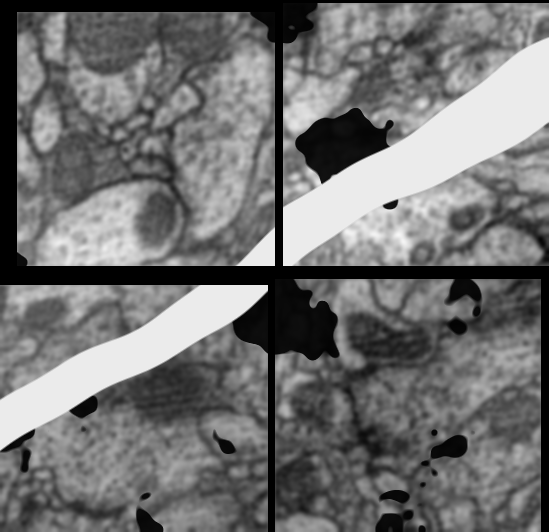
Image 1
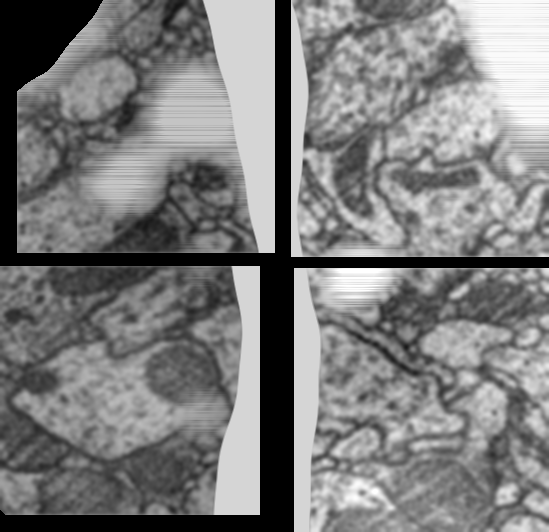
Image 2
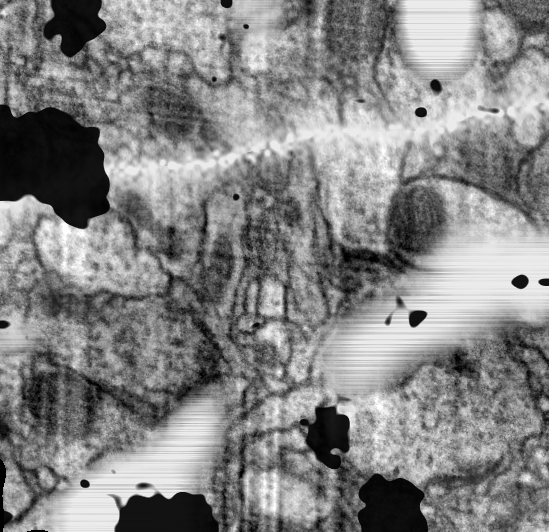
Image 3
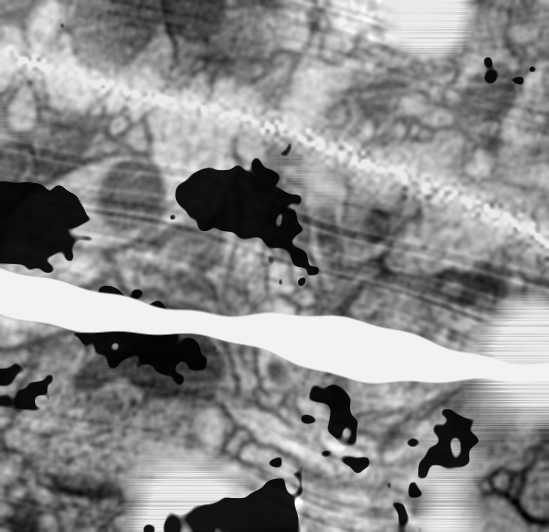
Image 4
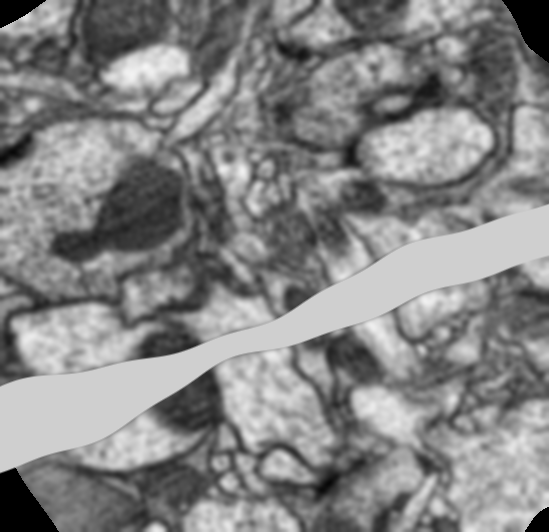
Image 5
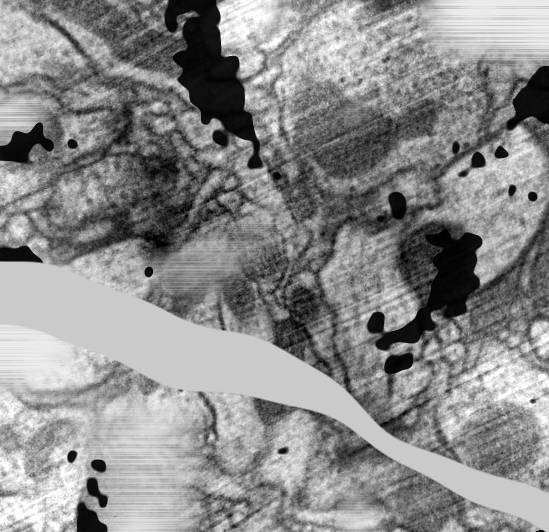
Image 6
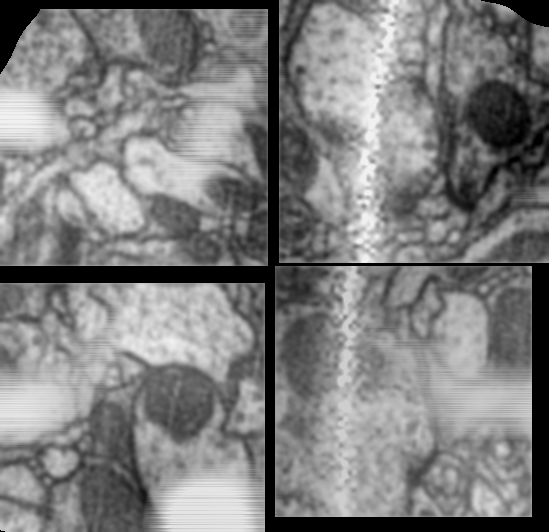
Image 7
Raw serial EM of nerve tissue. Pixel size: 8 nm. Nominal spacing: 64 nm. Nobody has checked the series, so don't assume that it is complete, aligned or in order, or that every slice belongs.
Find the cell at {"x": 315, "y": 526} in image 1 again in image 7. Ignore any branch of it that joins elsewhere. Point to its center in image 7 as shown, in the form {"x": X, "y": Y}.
{"x": 459, "y": 335}

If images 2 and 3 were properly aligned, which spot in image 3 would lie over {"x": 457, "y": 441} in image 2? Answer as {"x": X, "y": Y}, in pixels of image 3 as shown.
{"x": 304, "y": 50}

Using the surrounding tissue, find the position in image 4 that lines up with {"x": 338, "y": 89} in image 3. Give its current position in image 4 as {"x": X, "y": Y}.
{"x": 212, "y": 70}

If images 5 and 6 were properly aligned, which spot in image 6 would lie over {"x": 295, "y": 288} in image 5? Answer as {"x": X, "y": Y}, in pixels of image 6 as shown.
{"x": 293, "y": 291}

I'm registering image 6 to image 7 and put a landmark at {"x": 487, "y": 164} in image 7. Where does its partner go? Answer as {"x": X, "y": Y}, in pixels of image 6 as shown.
{"x": 79, "y": 120}

